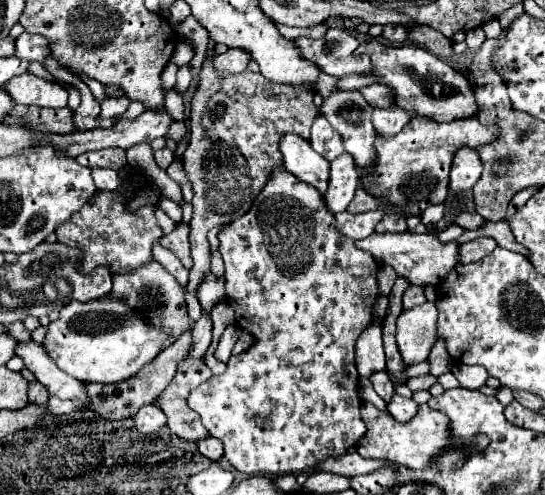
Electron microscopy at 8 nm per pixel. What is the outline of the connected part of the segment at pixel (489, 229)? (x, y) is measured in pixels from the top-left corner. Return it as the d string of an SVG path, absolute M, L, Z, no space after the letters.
M504 220L500 222L485 221L476 231L466 230L460 237L456 238L455 241L458 244L462 244L483 236L492 237L497 242L497 245L502 248L520 253L526 257L529 256L529 251L516 242L509 224Z

